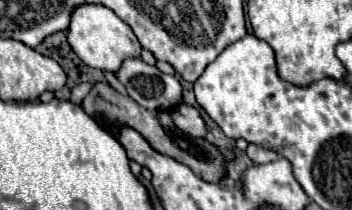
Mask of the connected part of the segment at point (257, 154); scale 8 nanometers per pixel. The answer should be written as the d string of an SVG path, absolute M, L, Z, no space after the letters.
M249 145L247 147L247 155L253 163L269 163L269 161L275 161L279 155L275 151L269 151L269 149L263 149L259 145Z

